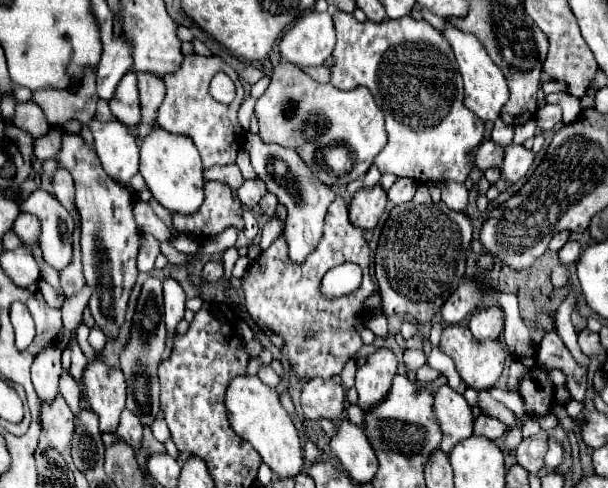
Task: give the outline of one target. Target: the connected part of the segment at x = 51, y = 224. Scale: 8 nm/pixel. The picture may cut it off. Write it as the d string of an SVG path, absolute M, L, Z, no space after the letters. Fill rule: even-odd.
M33 191L21 203L21 211L33 213L41 221L41 251L43 259L57 271L71 261L73 245L73 219L65 207L47 191Z

